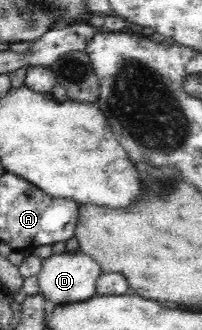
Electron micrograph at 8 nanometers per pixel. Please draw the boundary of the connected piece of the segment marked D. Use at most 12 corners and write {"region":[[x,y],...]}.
{"region":[[81,251],[53,253],[38,273],[48,305],[96,294],[100,264]]}

